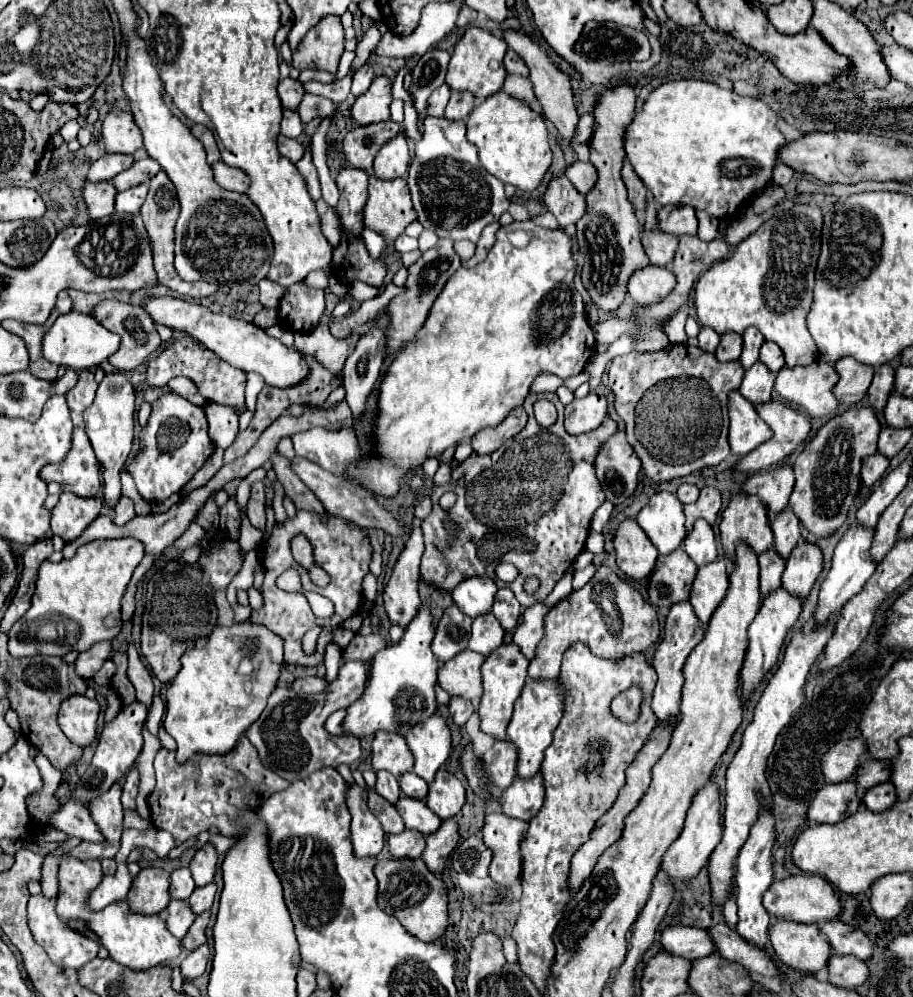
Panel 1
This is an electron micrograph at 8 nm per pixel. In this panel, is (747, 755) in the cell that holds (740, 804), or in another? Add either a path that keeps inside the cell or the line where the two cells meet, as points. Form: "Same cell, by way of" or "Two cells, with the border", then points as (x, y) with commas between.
Same cell, by way of (735, 780)

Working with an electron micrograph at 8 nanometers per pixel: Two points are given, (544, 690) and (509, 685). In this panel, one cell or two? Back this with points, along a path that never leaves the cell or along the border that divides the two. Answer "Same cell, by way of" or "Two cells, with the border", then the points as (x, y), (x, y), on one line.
Two cells, with the border (507, 740), (506, 731), (513, 715), (514, 705), (517, 704), (517, 700), (521, 697), (528, 678)

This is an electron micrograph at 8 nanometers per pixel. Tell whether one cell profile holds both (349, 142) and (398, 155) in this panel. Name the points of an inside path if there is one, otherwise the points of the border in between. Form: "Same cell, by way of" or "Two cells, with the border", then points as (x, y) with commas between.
Two cells, with the border (373, 172), (373, 162), (382, 145), (385, 145), (390, 139), (397, 137), (402, 129)

